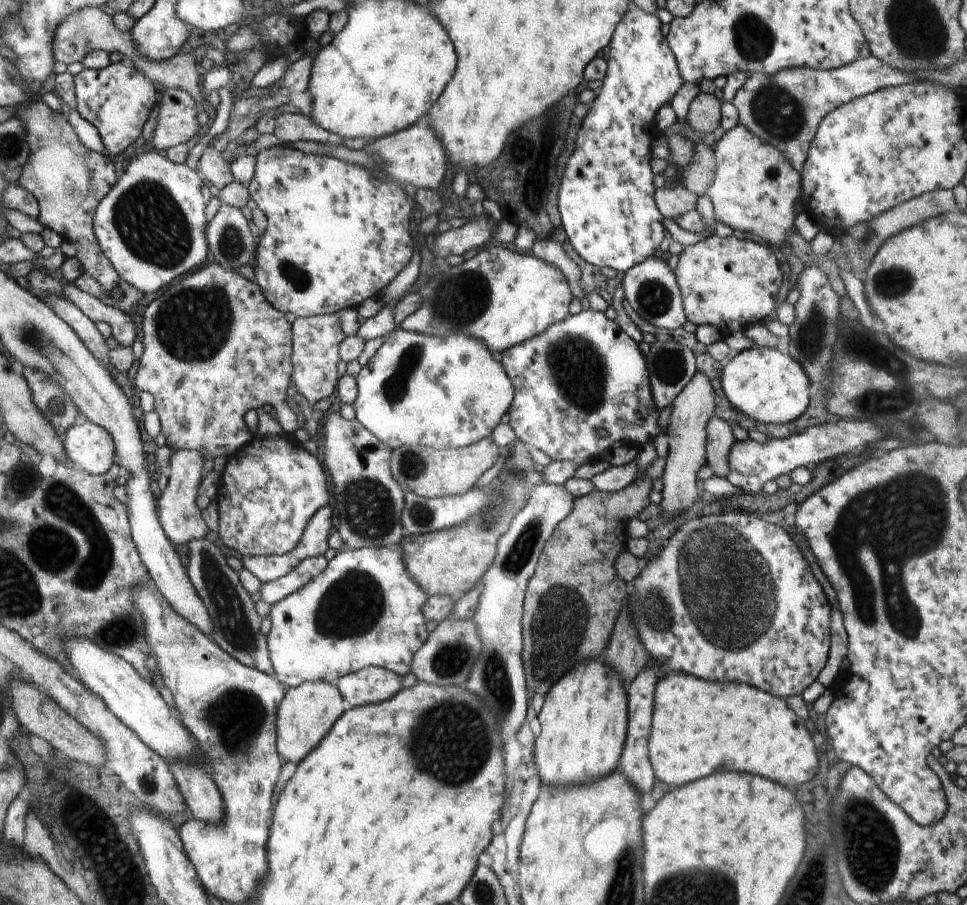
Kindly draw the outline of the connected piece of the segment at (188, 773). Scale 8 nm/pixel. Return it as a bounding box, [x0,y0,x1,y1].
[169,760,224,824]

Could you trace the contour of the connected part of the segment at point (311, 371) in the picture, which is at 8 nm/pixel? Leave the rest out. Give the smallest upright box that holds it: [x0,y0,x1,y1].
[291,315,345,404]

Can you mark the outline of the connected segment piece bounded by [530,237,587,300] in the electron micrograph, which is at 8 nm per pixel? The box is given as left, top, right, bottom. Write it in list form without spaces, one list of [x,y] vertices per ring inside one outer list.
[[[550,237],[535,238],[534,246],[530,250],[532,250],[532,254],[536,258],[557,266],[562,271],[566,282],[568,282],[568,286],[570,286],[573,298],[582,300],[582,298],[587,297],[582,289],[582,284],[580,284],[581,268],[564,252],[564,248],[560,242]]]

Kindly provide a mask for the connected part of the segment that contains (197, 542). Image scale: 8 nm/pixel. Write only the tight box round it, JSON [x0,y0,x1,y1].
[186,538,274,676]

